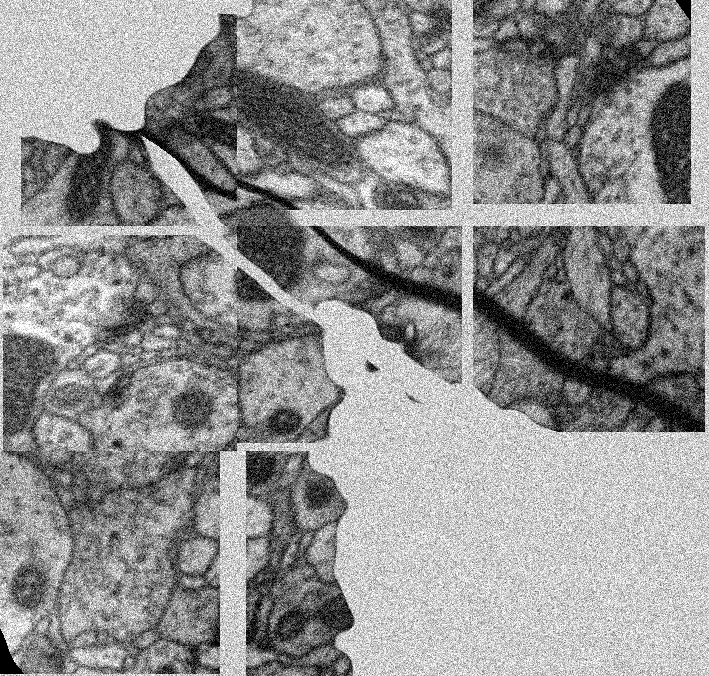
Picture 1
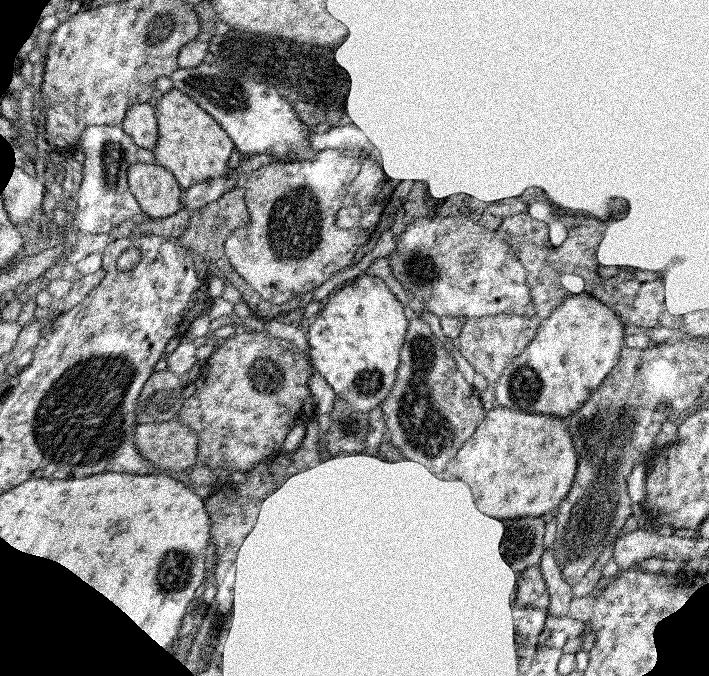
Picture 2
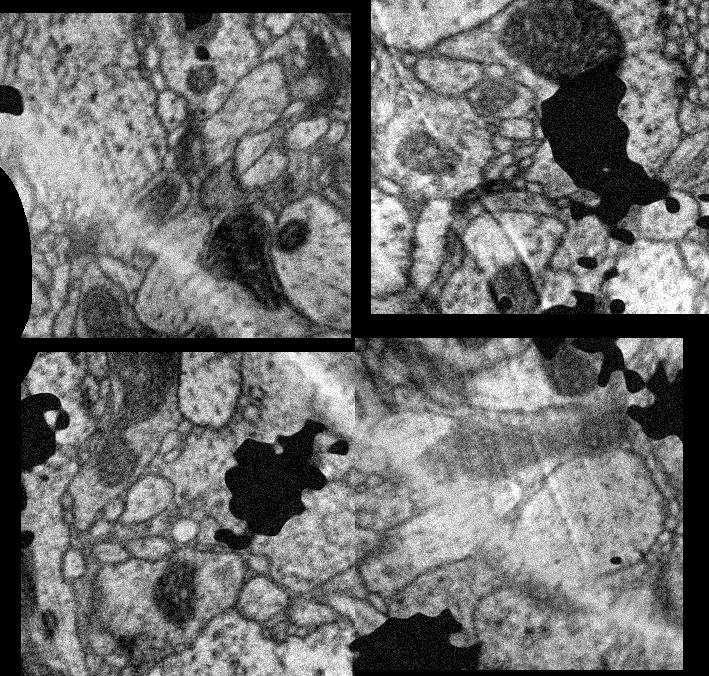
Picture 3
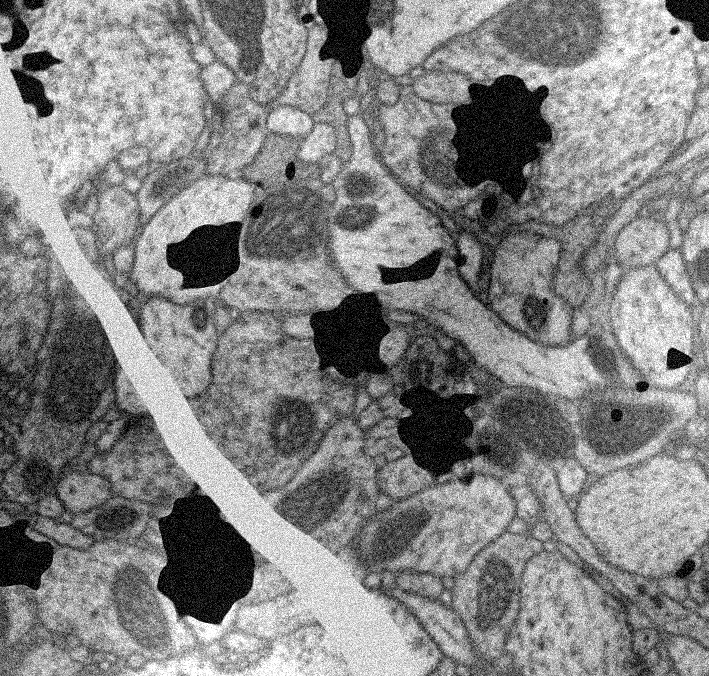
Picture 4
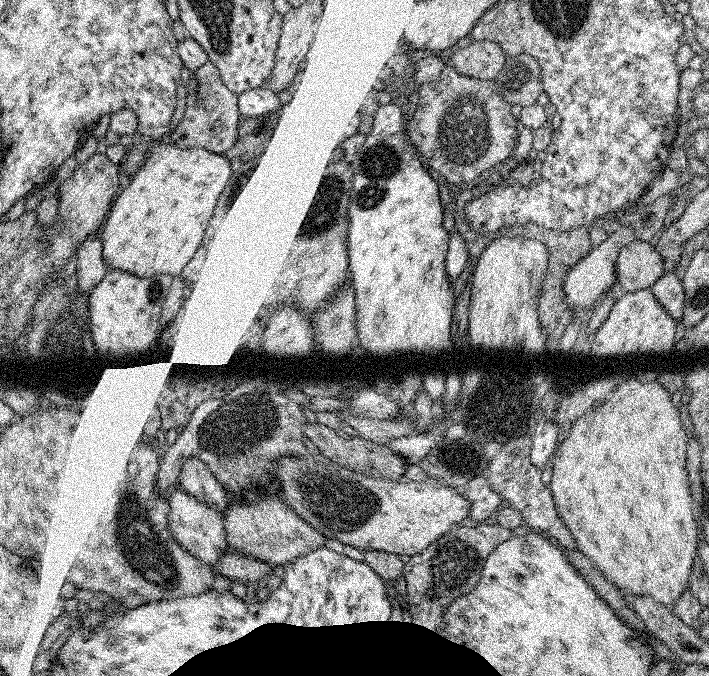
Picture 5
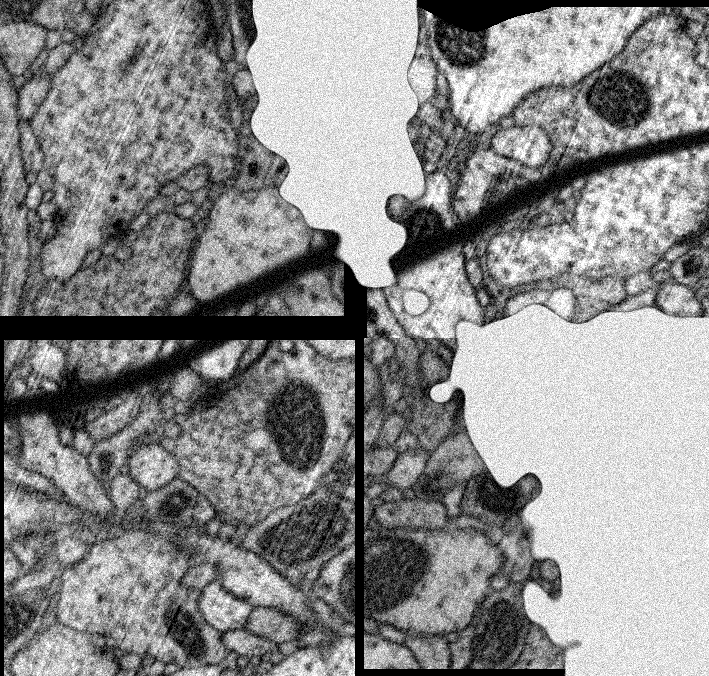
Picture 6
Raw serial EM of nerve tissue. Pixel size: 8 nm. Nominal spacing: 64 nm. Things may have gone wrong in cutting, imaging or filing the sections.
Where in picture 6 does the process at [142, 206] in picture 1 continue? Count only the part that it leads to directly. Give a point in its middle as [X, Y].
[682, 310]

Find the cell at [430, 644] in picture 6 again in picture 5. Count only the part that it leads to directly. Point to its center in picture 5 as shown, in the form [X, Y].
[389, 567]

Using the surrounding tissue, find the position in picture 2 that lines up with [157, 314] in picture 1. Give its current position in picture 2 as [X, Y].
[213, 291]

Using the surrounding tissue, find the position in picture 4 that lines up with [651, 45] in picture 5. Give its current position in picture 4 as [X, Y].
[667, 54]

